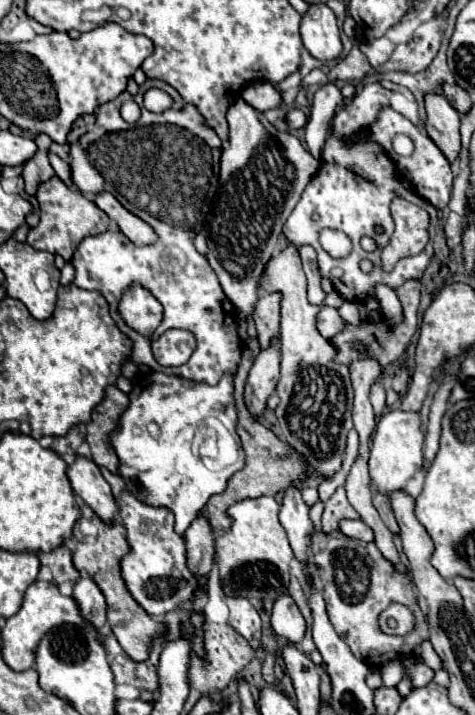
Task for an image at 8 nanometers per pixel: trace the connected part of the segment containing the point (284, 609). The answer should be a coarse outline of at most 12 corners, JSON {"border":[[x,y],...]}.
{"border":[[290,595],[274,603],[272,627],[294,645],[306,621]]}

